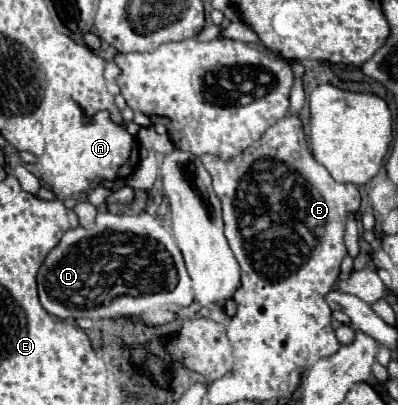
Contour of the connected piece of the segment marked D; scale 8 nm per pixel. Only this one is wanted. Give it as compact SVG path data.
M104 210L98 212L94 228L78 226L68 230L58 242L58 246L46 256L46 260L38 270L38 296L40 296L40 304L50 314L62 320L140 316L144 314L144 310L154 310L168 304L190 306L194 302L190 276L186 274L182 254L176 246L172 232L146 210L138 214L112 214Z

